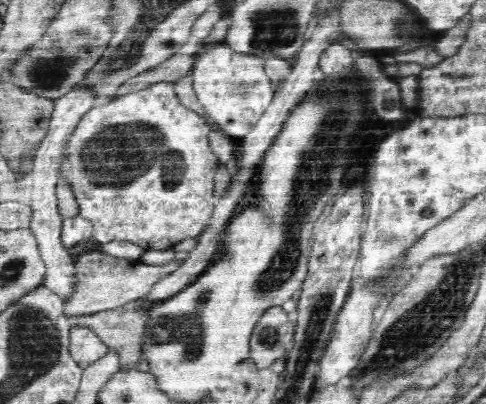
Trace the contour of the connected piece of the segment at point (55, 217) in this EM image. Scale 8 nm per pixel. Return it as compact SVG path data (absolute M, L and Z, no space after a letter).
M78 89L71 91L58 98L54 115L50 119L50 129L44 137L44 141L38 147L38 153L34 157L34 171L32 171L32 181L34 181L34 193L32 193L31 222L29 229L35 235L41 260L45 263L46 273L43 285L50 291L54 291L66 302L74 293L76 285L75 265L72 263L72 254L64 247L61 240L63 228L63 217L61 216L55 189L58 179L60 179L60 167L64 159L64 147L72 131L76 129L78 121L96 105L97 99L90 91Z

